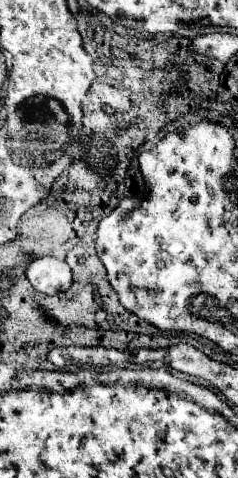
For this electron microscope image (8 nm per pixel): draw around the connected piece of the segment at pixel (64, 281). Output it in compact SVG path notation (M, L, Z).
M56 257L34 259L26 269L26 277L32 283L32 287L44 295L62 293L72 285L70 267Z

